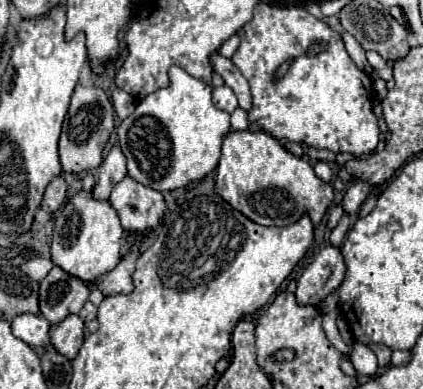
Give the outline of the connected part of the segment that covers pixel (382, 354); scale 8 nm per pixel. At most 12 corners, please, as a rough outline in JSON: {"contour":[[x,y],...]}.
{"contour":[[379,343],[369,345],[379,359],[379,369],[391,365],[391,349]]}

